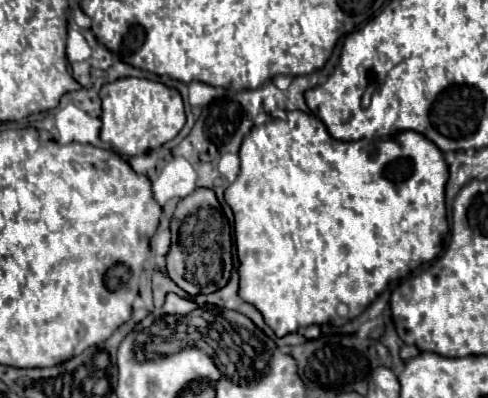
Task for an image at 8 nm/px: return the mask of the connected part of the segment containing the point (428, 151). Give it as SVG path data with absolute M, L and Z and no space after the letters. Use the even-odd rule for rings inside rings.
M287 111L283 119L271 119L261 127L255 127L247 133L243 139L241 151L241 171L239 177L227 187L225 191L225 201L231 205L233 215L235 215L235 239L237 239L237 257L239 257L239 275L241 275L241 289L239 295L243 301L255 305L265 323L275 331L277 337L283 337L287 333L297 331L299 327L307 325L323 325L323 323L333 323L333 325L343 325L349 319L361 315L373 299L377 299L383 289L395 281L411 275L415 269L419 269L423 263L433 261L441 249L443 249L443 233L449 231L447 225L447 215L445 215L445 183L449 177L447 163L443 159L441 149L425 139L421 133L415 131L403 131L387 139L359 139L359 141L337 141L329 135L327 127L323 125L321 119L315 115L303 113L303 111ZM339 305L347 305L349 313L341 317L337 313Z

